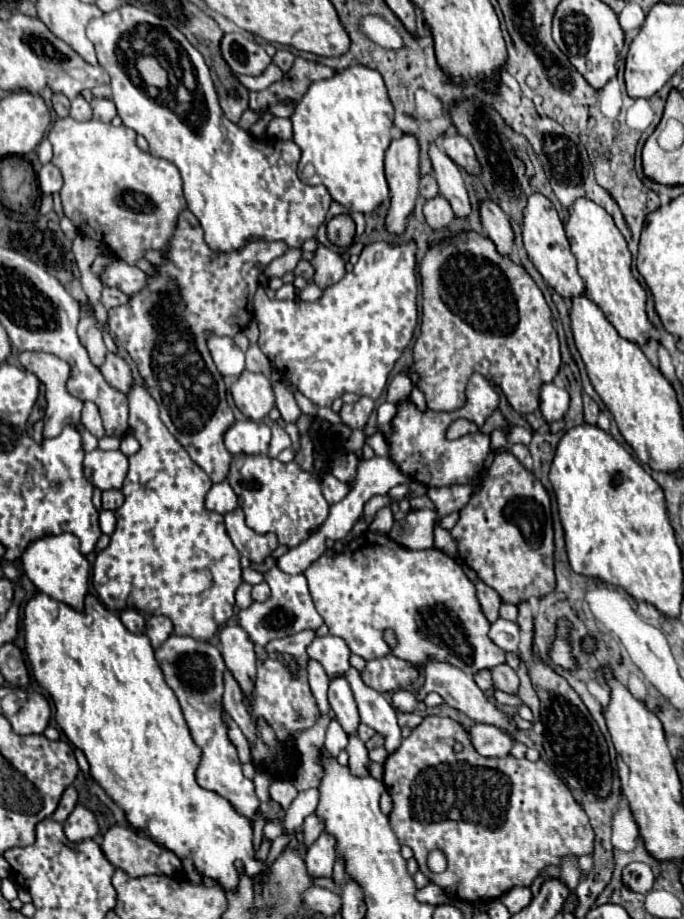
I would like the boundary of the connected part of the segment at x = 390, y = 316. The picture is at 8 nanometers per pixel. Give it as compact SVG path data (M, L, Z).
M373 242L369 246L363 248L361 256L359 256L359 262L353 266L351 272L345 274L345 278L341 278L337 284L333 286L327 286L323 290L323 296L315 302L303 302L303 300L269 300L269 296L265 294L265 288L259 286L257 288L257 294L255 294L255 320L257 320L257 326L259 326L259 348L263 350L263 354L269 358L271 366L289 376L289 380L293 382L293 386L303 394L307 396L313 404L317 406L331 406L335 398L341 398L345 392L353 392L357 396L369 396L373 400L379 398L381 390L385 388L387 384L387 376L393 368L393 364L397 362L397 358L403 354L405 346L409 344L409 340L413 338L413 330L417 326L417 280L415 280L415 244L405 244L405 246L391 246L387 242Z

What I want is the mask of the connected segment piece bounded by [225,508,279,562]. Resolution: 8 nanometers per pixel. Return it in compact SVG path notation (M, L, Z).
M241 508L225 514L225 528L235 548L247 556L251 562L263 562L279 546L275 534L257 534L245 524L245 514Z

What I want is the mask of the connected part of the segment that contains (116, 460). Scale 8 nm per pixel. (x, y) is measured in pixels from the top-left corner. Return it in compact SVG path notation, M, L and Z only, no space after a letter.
M97 448L85 454L83 468L85 468L85 476L91 480L95 488L99 490L121 488L127 474L127 456L119 450L105 452Z

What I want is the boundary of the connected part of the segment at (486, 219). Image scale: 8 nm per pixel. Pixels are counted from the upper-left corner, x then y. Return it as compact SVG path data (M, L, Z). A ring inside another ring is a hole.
M479 200L479 218L483 224L483 232L493 240L501 254L511 256L513 248L513 230L507 214L493 200Z

